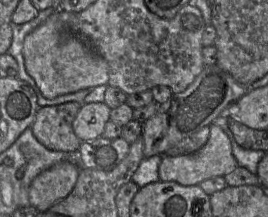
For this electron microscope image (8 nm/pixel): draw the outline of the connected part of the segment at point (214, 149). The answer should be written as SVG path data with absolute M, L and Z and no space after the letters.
M217 124L210 125L210 135L206 144L199 150L176 157L162 156L158 174L160 181L176 182L183 186L199 185L202 181L214 177L224 177L238 167L232 152L232 141Z

